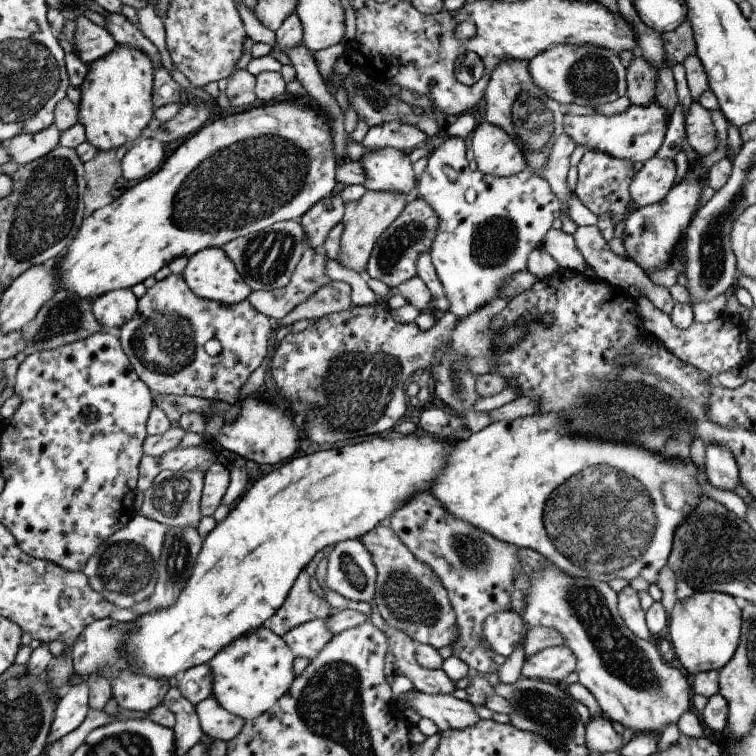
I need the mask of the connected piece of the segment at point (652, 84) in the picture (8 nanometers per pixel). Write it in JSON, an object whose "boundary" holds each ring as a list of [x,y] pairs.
{"boundary":[[[635,52],[630,66],[627,66],[627,98],[638,106],[649,107],[655,101],[658,72],[650,62]]]}

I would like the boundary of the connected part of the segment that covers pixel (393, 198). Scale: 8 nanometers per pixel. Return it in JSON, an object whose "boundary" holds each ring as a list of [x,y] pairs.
{"boundary":[[[367,191],[360,200],[345,204],[344,231],[340,238],[340,258],[338,258],[340,268],[366,275],[368,260],[378,238],[389,229],[406,208],[406,197],[398,192]]]}

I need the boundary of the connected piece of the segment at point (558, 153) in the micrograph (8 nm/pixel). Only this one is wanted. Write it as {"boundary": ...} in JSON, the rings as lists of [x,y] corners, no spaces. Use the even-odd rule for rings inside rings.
{"boundary":[[[563,133],[550,148],[548,152],[548,158],[546,158],[546,164],[542,168],[544,172],[545,180],[550,186],[552,192],[561,204],[561,216],[562,230],[567,234],[574,235],[579,228],[568,216],[566,216],[566,210],[568,210],[568,198],[572,198],[573,191],[568,188],[568,182],[566,176],[571,168],[570,157],[576,148],[576,142]]]}

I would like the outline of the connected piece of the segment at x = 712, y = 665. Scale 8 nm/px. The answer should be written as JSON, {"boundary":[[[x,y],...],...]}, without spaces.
{"boundary":[[[696,592],[690,598],[676,602],[674,612],[669,615],[670,640],[675,653],[675,662],[688,675],[721,670],[734,657],[742,636],[741,602],[720,592]]]}

